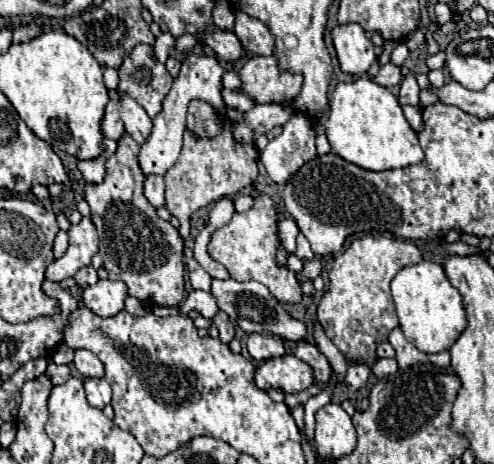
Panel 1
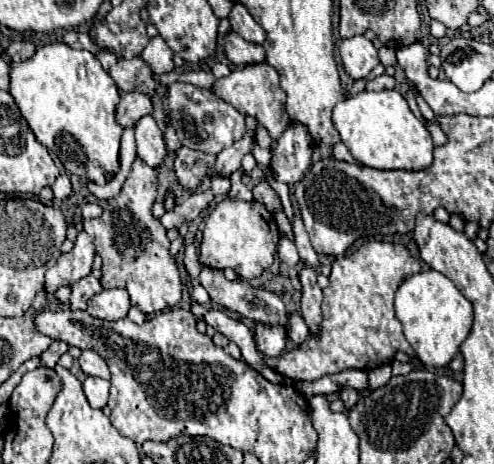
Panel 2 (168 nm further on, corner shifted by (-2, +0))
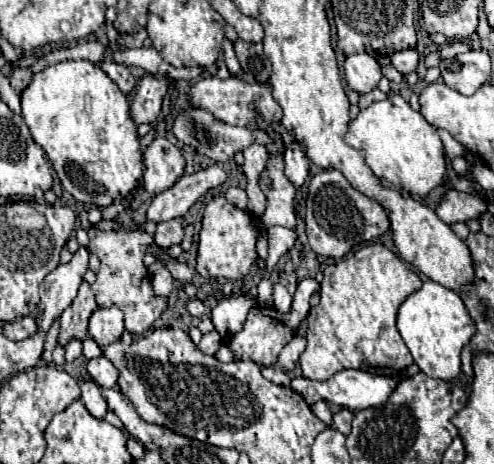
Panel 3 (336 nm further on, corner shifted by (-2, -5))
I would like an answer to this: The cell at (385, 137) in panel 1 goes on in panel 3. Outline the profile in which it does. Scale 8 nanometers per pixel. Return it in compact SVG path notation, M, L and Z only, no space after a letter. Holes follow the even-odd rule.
M391 94L387 100L361 110L357 118L349 122L345 140L351 148L363 152L365 162L375 176L381 176L411 194L427 196L447 178L441 138L435 128L399 94Z

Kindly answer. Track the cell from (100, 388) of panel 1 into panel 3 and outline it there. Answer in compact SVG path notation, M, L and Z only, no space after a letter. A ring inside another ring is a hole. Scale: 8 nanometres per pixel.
M93 380L81 382L81 400L95 418L103 418L107 414L107 402L103 400L99 384L95 384Z

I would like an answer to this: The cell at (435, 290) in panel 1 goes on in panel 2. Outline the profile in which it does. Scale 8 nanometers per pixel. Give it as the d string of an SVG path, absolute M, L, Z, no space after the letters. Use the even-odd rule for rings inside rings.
M433 269L407 277L395 293L395 317L403 325L403 335L425 367L445 367L457 355L473 323L471 303L443 273Z

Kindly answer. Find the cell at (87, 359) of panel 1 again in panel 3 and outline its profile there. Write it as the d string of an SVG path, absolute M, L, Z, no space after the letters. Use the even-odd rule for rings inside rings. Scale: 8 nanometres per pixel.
M99 356L99 358L93 358L89 360L87 364L87 372L89 376L103 388L113 388L117 384L117 370L115 366L105 358L105 356Z

